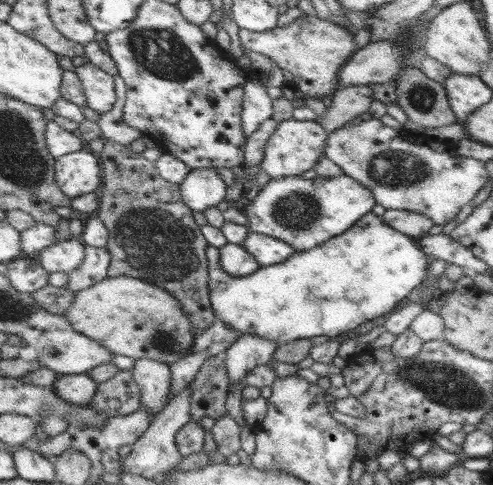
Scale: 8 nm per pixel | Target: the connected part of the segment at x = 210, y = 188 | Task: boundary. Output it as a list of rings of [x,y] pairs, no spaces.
[[[214,167],[191,169],[179,185],[182,201],[192,211],[204,211],[216,207],[226,199],[226,184]]]

